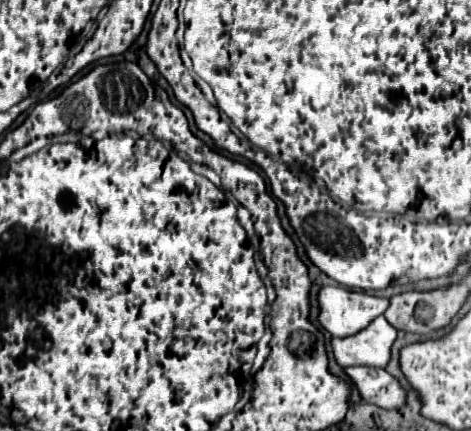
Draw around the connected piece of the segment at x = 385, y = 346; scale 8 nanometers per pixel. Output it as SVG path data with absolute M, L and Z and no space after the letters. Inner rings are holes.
M378 316L368 328L348 338L332 338L332 350L340 366L374 366L386 368L392 358L396 328L384 316Z

